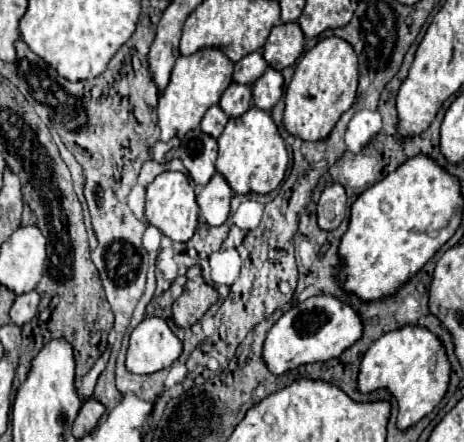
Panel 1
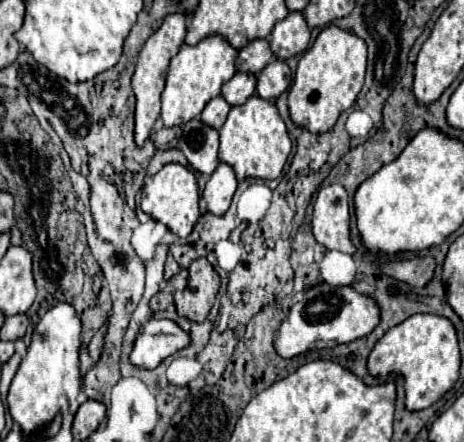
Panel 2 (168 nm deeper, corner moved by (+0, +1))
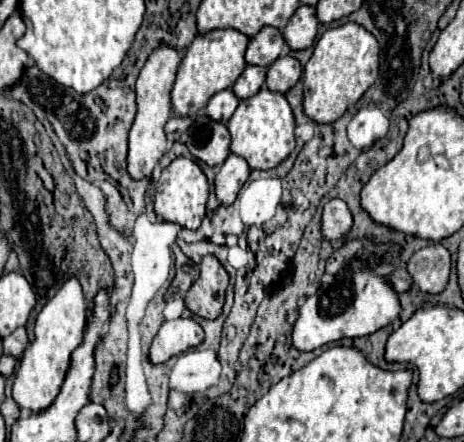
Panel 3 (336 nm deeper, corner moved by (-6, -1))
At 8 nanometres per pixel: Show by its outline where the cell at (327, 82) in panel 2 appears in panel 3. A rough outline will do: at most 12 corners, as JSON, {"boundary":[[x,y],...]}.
{"boundary":[[327,29],[303,69],[303,113],[337,121],[379,73],[377,39]]}

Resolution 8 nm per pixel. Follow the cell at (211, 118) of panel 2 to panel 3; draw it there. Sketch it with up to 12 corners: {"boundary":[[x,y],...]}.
{"boundary":[[231,89],[211,97],[205,111],[213,121],[227,123],[239,99]]}

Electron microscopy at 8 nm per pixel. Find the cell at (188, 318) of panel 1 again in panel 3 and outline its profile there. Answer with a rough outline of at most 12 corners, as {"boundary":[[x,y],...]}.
{"boundary":[[215,255],[185,295],[191,313],[217,319],[229,275]]}

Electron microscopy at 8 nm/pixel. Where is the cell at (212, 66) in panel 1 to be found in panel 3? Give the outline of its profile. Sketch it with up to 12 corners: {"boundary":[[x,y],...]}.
{"boundary":[[197,35],[177,69],[171,109],[195,119],[247,67],[249,37]]}

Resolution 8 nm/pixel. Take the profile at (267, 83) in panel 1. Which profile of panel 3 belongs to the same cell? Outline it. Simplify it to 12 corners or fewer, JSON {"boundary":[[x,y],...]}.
{"boundary":[[279,57],[267,69],[269,91],[287,93],[301,77],[293,57]]}

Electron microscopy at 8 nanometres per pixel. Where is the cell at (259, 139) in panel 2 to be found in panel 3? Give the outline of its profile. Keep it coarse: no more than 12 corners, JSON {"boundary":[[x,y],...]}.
{"boundary":[[265,87],[229,119],[231,153],[275,169],[295,149],[283,93]]}

